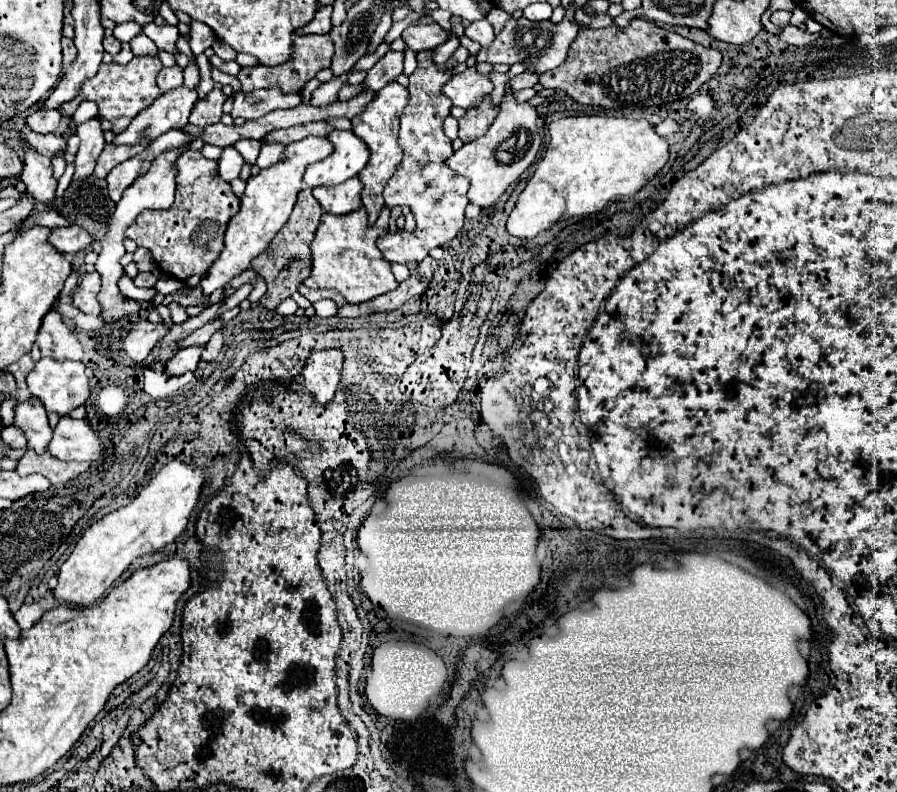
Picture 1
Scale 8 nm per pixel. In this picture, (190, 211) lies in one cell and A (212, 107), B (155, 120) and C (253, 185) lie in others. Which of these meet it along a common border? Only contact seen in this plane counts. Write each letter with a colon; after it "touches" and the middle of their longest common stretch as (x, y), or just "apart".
A: apart
B: apart
C: touches (223, 237)

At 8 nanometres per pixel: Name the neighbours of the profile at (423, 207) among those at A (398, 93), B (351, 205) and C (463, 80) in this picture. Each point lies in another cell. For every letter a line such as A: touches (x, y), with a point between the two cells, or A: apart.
A: touches (398, 145)
B: apart
C: touches (444, 92)

